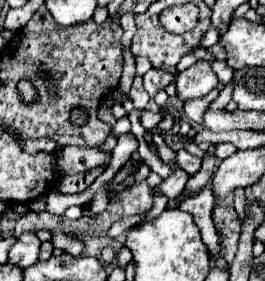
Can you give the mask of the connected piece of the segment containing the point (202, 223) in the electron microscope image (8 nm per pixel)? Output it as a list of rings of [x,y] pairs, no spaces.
[[[210,186],[200,188],[196,194],[188,194],[184,200],[178,202],[180,210],[186,210],[188,214],[194,216],[194,222],[202,234],[204,244],[208,246],[208,250],[212,252],[212,256],[220,254],[220,240],[216,234],[216,228],[212,224],[212,208],[214,208],[216,200],[212,196]]]

